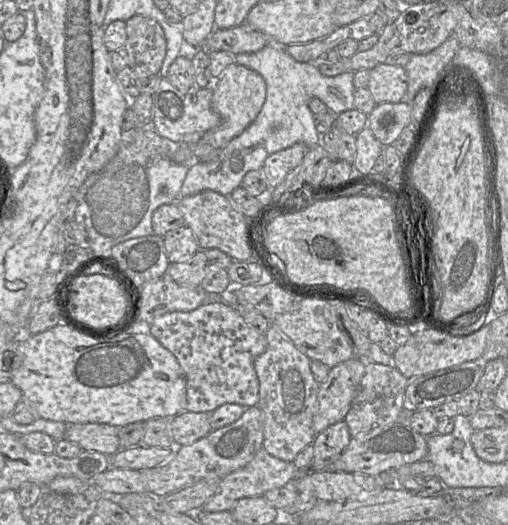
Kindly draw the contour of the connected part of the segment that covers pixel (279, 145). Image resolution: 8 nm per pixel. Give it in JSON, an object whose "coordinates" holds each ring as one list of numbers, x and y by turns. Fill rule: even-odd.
{"coordinates":[[275,43,254,53,240,53,235,55,235,63,259,73,266,82,266,100,256,119,238,136,233,138,219,153,216,160,194,161,187,172,181,187,180,197,195,195,205,190,212,190,228,196,234,189,241,186,247,172,262,169,268,156,289,148,297,143,306,144,309,149,320,144,320,133,315,127,315,115,309,109,311,98,320,99,334,115,355,109,353,84,354,72,347,71,337,76,328,77,321,74,318,64,314,62,299,62,292,58,284,47]]}

